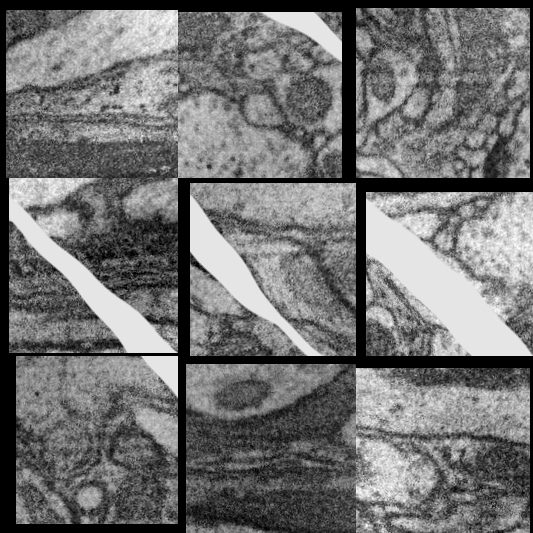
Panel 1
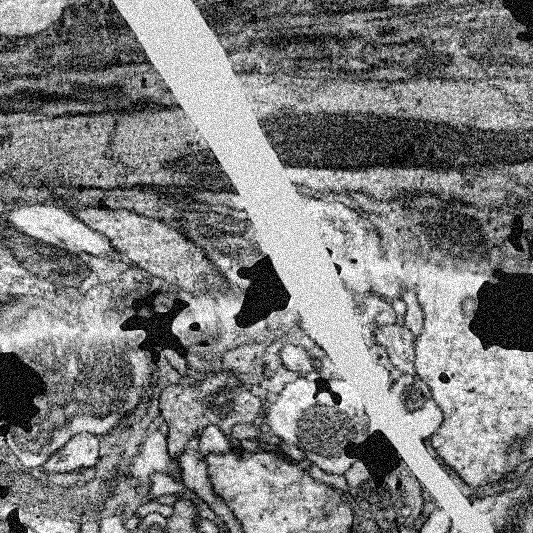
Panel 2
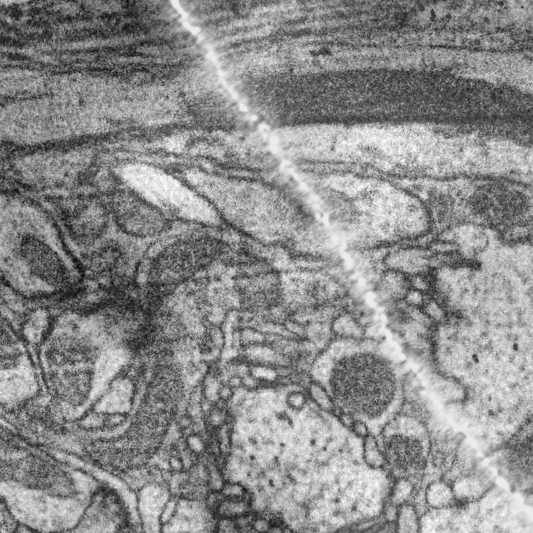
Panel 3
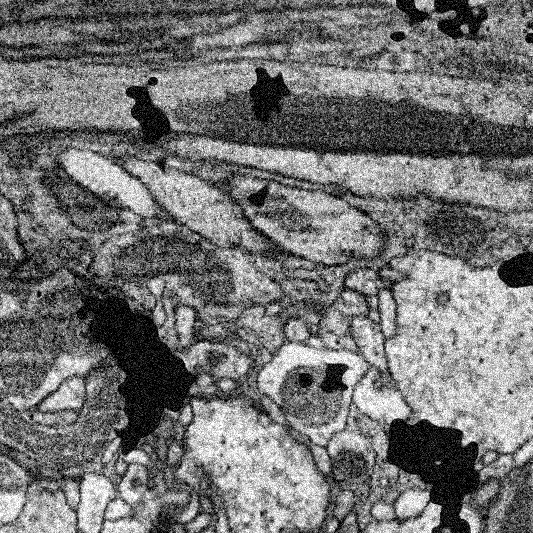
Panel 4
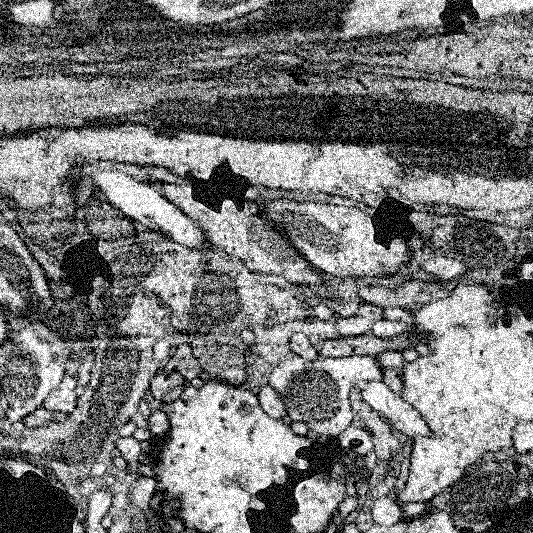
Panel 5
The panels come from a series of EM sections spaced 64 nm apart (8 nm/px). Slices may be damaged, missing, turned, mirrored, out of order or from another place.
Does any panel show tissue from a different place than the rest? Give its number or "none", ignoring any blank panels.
none

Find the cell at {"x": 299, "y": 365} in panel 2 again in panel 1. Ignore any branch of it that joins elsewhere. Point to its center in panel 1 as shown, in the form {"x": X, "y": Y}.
{"x": 297, "y": 56}

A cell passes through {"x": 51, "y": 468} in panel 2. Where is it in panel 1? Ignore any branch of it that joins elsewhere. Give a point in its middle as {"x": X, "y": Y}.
{"x": 415, "y": 108}

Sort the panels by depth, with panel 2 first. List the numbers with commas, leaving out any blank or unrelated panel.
2, 4, 3, 5, 1

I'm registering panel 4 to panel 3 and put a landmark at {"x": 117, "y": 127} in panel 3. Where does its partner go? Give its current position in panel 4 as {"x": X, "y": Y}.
{"x": 81, "y": 125}

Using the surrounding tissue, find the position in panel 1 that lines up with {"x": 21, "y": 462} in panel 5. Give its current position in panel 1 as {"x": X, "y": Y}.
{"x": 373, "y": 172}

